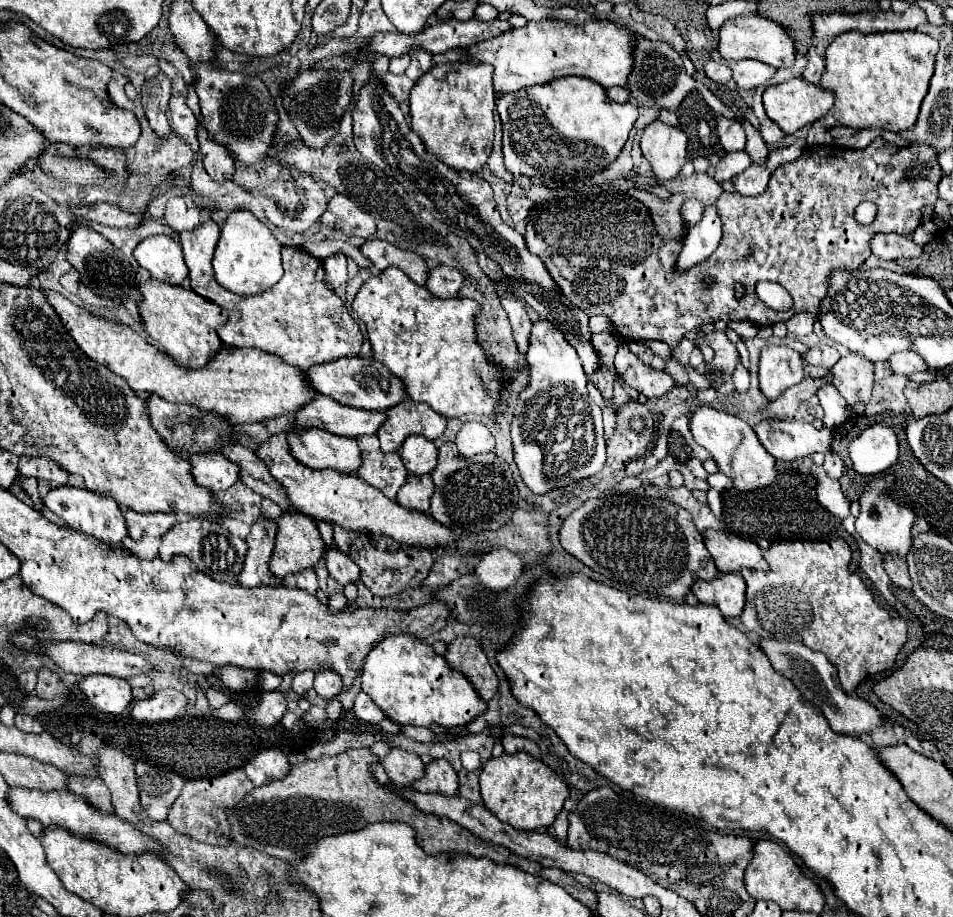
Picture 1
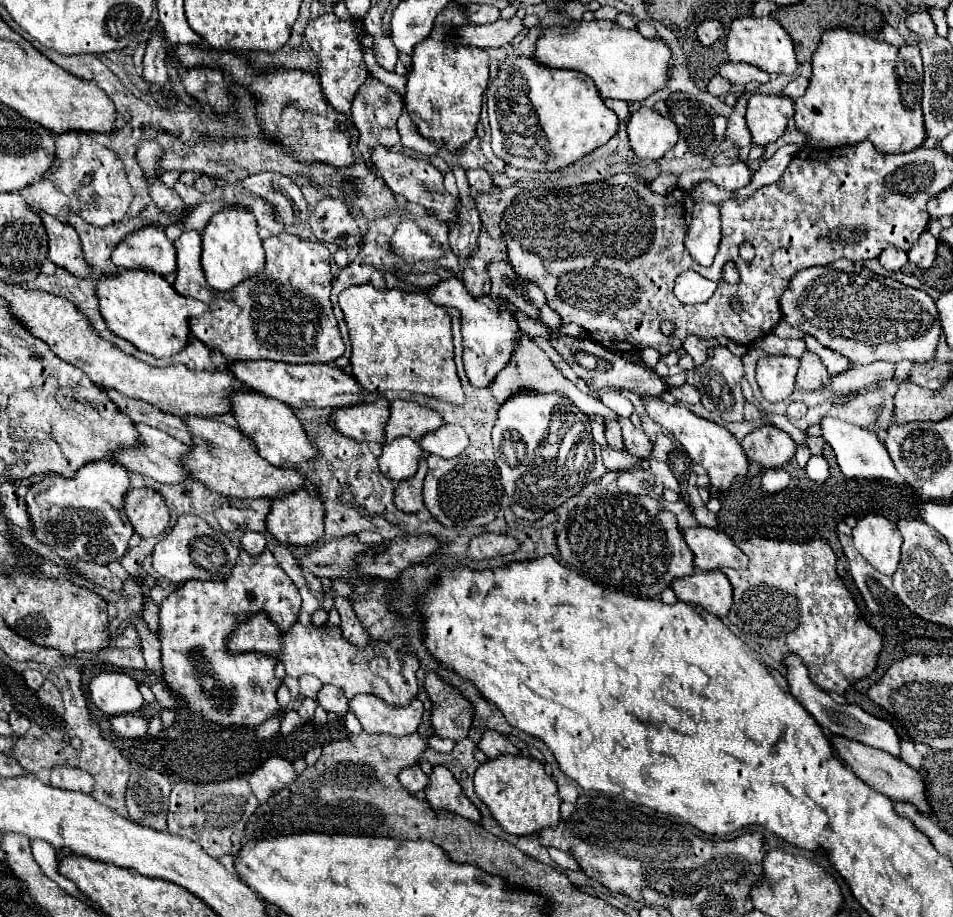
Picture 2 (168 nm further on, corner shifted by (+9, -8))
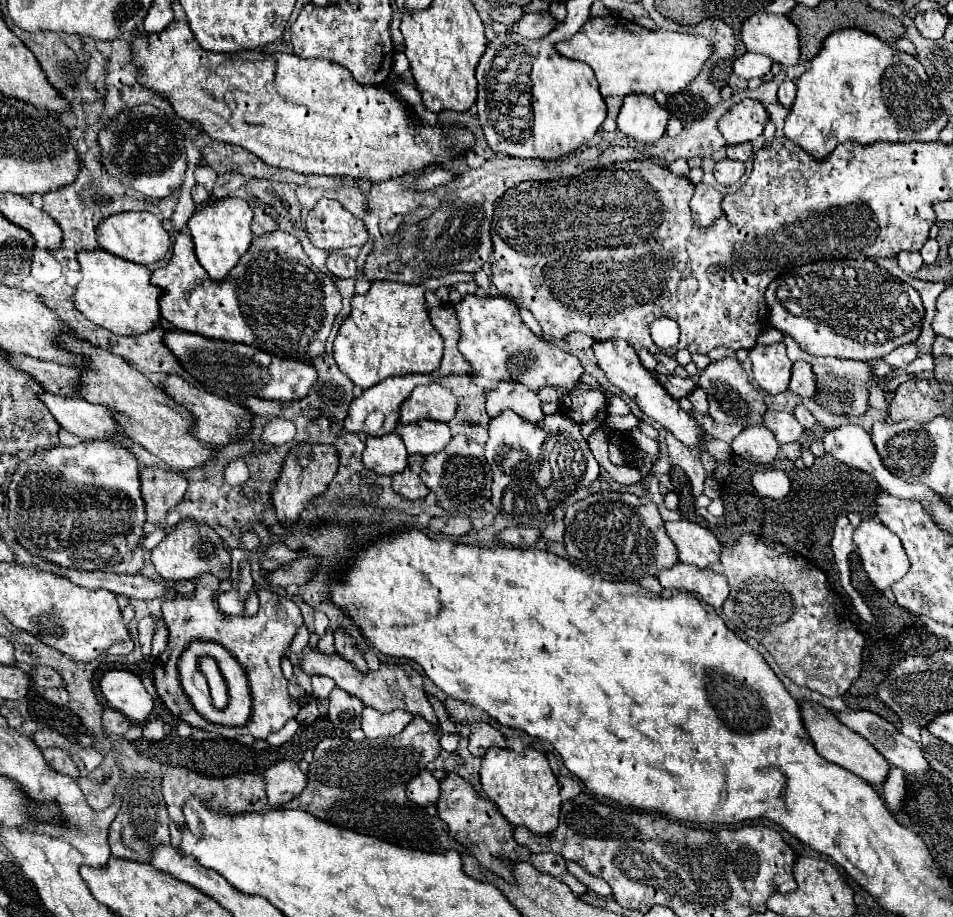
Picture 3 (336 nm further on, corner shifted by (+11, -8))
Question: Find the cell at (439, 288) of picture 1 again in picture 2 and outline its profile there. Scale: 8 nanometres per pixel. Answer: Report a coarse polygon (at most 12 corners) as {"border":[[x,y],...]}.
{"border":[[452,276],[428,292],[461,314],[463,364],[490,386],[510,362],[518,324]]}

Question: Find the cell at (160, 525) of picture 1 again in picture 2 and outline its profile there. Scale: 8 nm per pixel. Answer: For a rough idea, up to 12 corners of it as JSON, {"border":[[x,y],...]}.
{"border":[[150,486],[130,488],[124,510],[142,538],[162,534],[170,510]]}

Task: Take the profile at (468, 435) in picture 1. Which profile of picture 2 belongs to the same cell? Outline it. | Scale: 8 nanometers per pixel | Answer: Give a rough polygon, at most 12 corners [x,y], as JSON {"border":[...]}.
{"border":[[444,424],[420,440],[422,452],[442,458],[460,456],[468,436]]}

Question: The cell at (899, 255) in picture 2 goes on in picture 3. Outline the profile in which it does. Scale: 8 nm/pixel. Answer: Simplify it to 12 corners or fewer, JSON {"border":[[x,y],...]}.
{"border":[[900,252],[896,262],[906,274],[922,266],[918,252]]}

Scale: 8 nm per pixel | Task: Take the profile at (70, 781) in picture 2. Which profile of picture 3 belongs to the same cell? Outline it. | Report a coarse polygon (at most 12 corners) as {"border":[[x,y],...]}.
{"border":[[42,750],[50,768],[78,780],[80,770],[68,752]]}

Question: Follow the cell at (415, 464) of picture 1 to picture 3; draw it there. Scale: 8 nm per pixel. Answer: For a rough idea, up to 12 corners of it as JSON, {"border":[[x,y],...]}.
{"border":[[398,434],[370,436],[362,462],[376,474],[406,468],[408,452]]}

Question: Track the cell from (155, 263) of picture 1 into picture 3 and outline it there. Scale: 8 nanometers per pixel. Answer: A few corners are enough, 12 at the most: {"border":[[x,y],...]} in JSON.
{"border":[[152,212],[110,216],[98,246],[134,264],[152,264],[170,248]]}

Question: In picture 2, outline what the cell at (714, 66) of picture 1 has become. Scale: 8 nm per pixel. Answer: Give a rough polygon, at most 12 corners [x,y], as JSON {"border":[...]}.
{"border":[[714,76],[708,82],[712,96],[726,96],[730,82],[722,76]]}

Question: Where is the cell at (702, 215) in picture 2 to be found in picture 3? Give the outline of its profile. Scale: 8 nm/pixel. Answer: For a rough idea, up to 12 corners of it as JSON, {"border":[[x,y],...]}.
{"border":[[698,184],[690,200],[692,220],[710,228],[722,216],[722,194]]}

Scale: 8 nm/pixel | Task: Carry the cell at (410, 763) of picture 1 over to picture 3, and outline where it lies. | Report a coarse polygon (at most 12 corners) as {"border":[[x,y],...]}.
{"border":[[428,770],[408,782],[406,796],[420,806],[438,800],[440,782]]}

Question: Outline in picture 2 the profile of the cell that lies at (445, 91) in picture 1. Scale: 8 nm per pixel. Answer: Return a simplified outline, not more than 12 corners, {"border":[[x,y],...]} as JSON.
{"border":[[434,26],[406,108],[452,154],[476,136],[488,52]]}

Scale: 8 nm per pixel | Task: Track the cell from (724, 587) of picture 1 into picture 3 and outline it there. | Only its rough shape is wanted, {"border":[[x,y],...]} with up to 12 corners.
{"border":[[678,562],[664,588],[694,594],[716,610],[730,594],[724,574]]}

